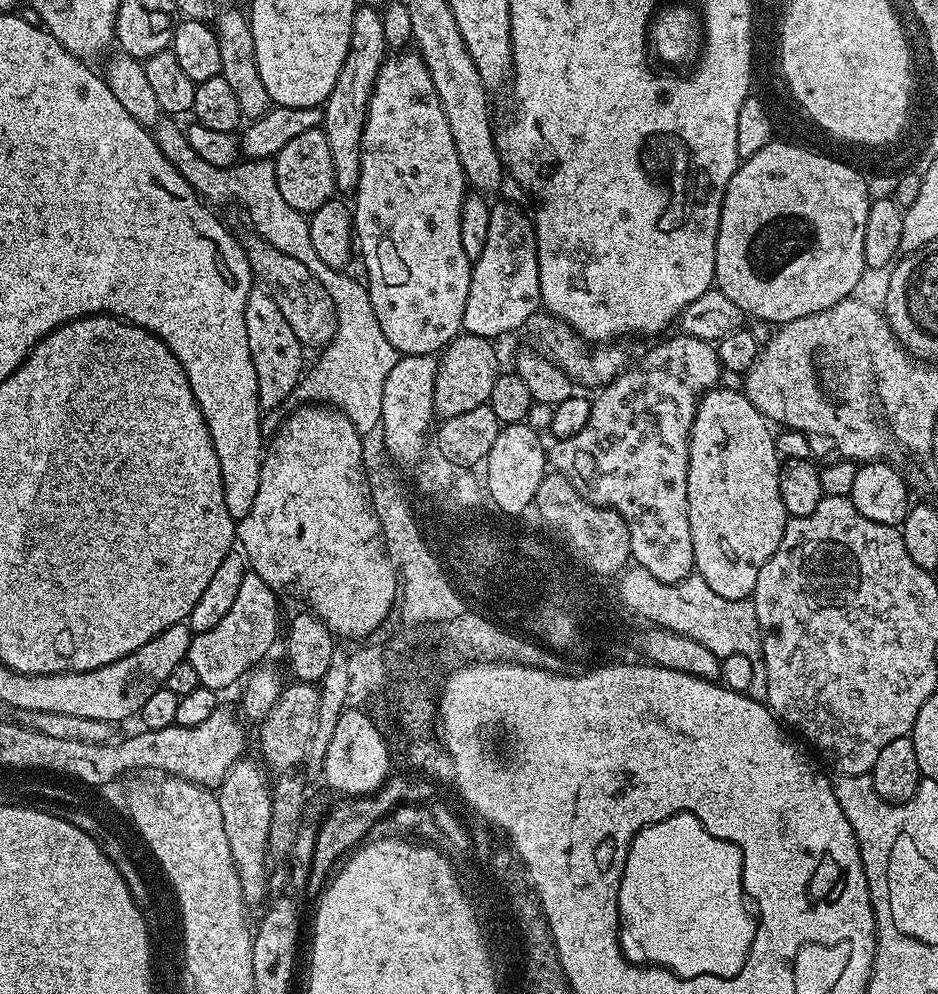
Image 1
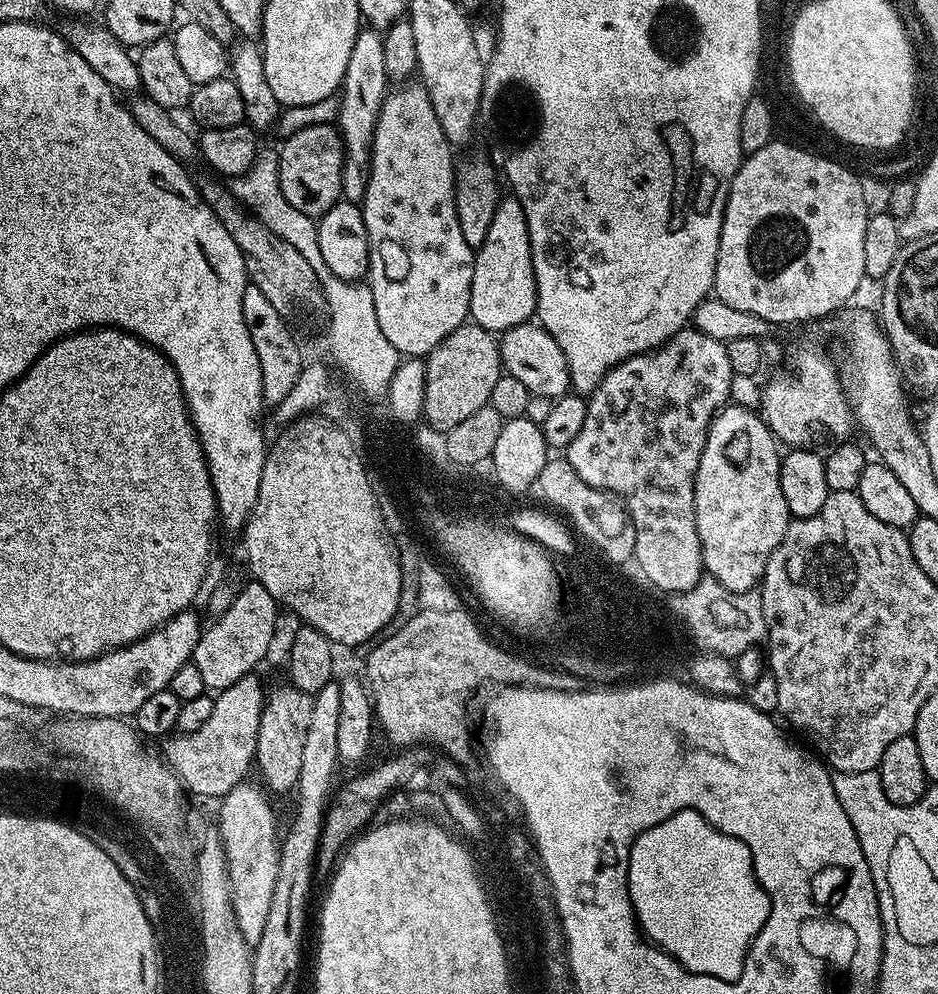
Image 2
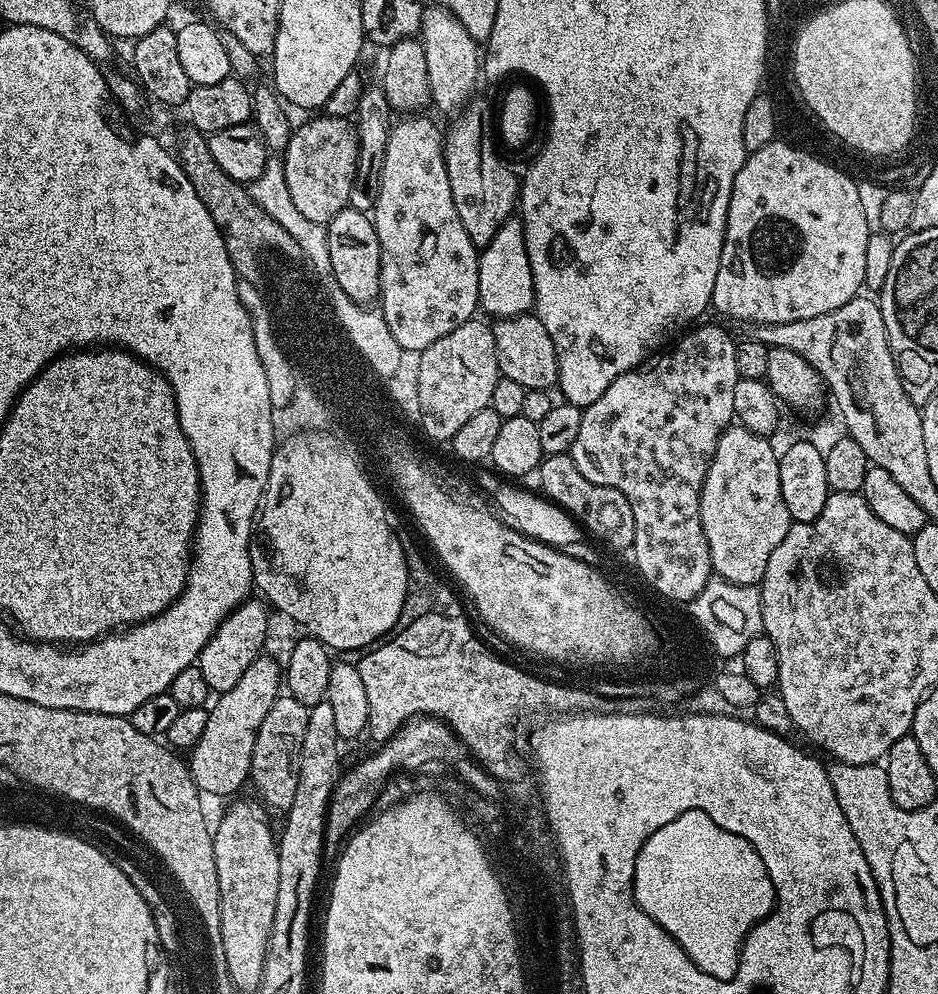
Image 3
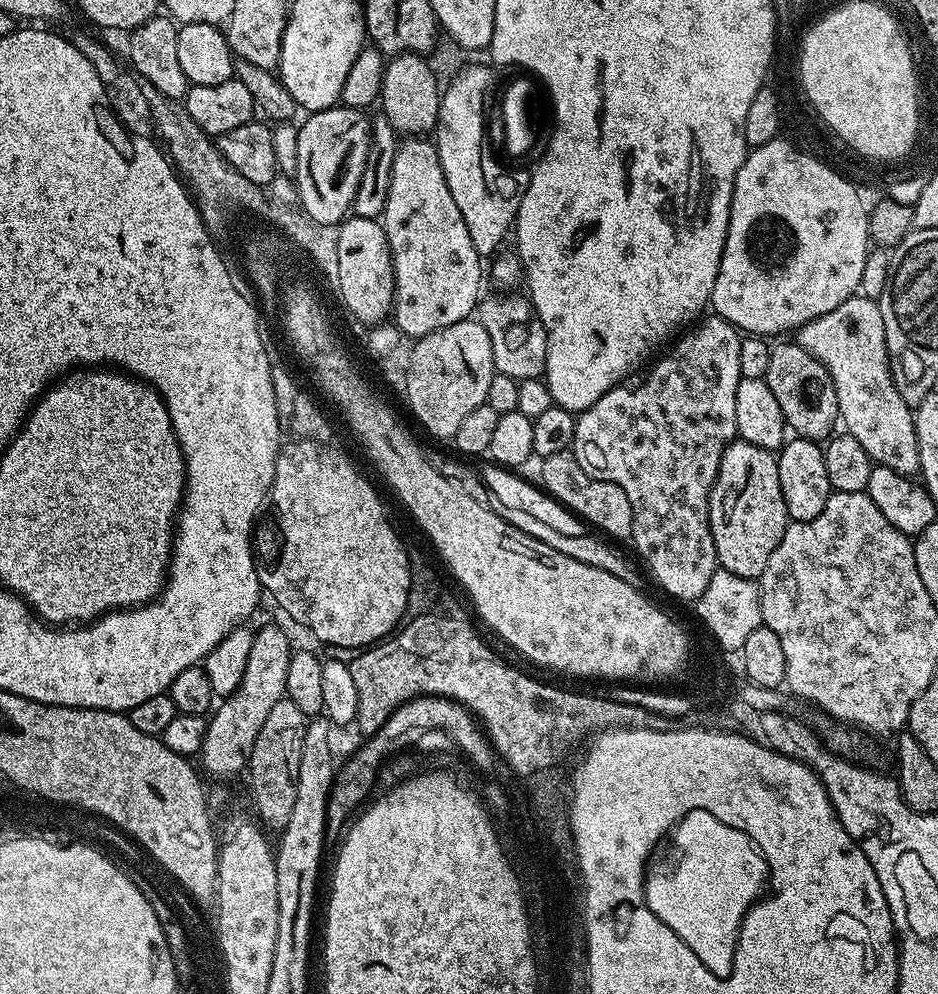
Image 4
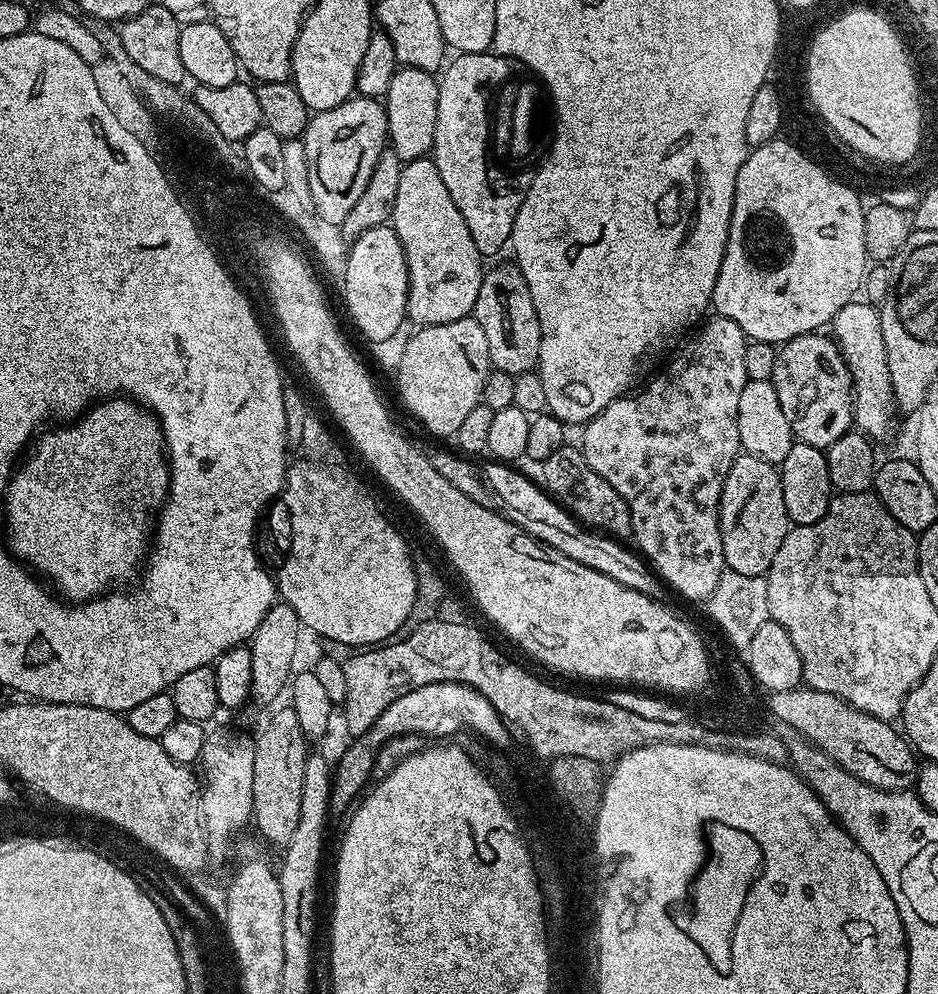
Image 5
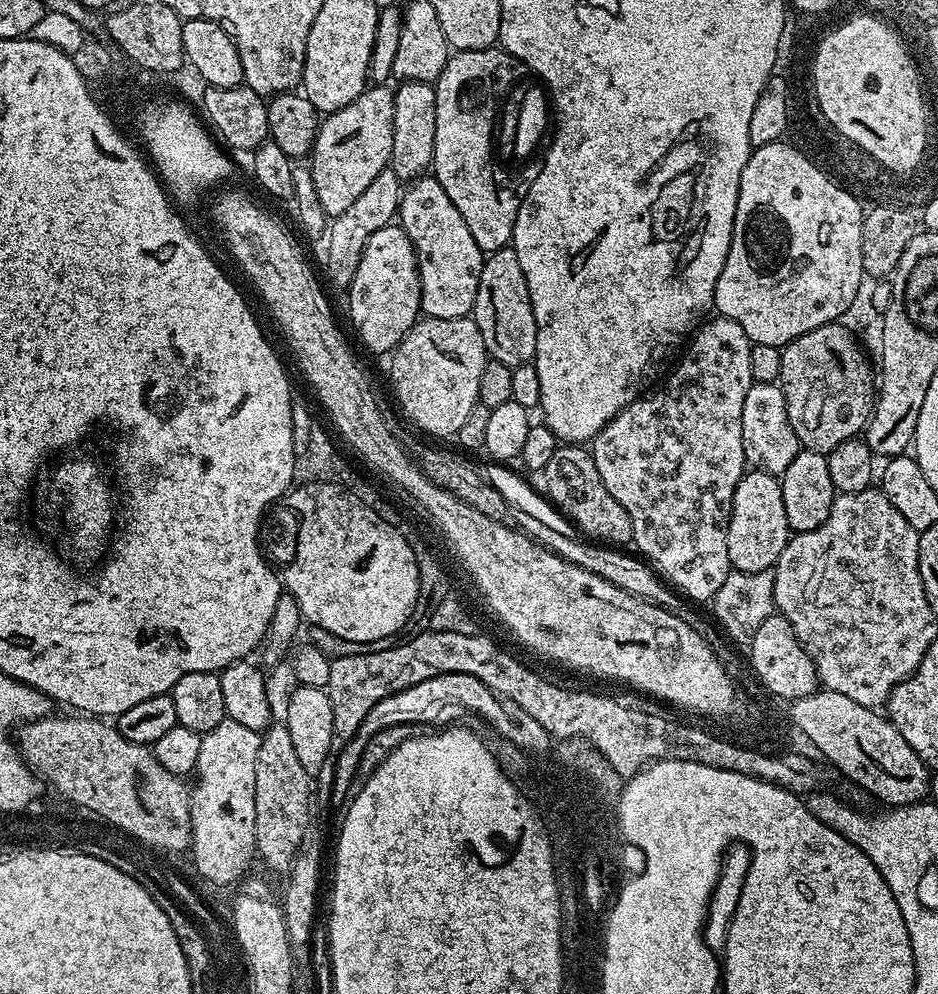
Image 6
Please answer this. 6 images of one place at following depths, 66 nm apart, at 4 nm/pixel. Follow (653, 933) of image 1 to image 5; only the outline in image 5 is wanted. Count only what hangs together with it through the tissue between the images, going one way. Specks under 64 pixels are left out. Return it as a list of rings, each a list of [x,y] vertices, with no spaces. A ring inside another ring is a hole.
[[[725,824],[709,825],[706,832],[708,855],[699,875],[693,881],[690,892],[692,906],[689,912],[680,914],[677,923],[688,937],[694,939],[706,954],[716,972],[728,975],[732,970],[732,936],[734,926],[741,916],[746,894],[763,867],[763,856],[758,842],[744,830]]]

